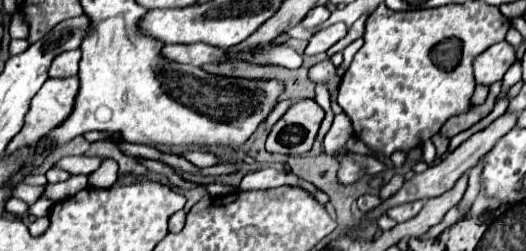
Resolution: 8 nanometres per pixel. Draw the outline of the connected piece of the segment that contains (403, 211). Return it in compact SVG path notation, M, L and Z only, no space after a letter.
M417 200L417 202L409 202L409 204L401 204L401 206L389 208L387 216L393 218L395 222L405 222L405 220L411 220L413 216L417 216L421 208L423 208L423 202Z

